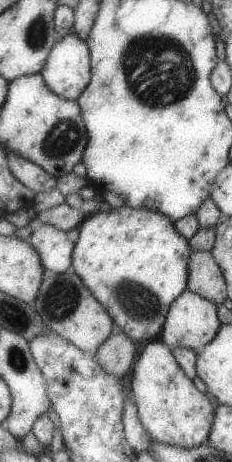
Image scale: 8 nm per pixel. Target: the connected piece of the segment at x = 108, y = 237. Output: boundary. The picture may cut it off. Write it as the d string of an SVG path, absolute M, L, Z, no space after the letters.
M125 205L107 213L88 208L78 227L71 267L84 286L110 315L114 325L131 341L147 341L160 335L171 302L187 287L188 259L191 255L188 240L174 228L166 215Z

